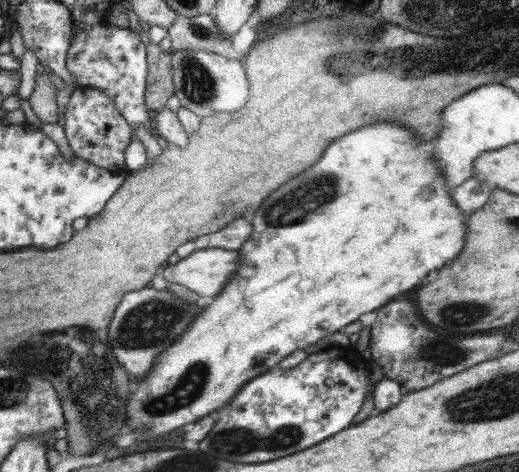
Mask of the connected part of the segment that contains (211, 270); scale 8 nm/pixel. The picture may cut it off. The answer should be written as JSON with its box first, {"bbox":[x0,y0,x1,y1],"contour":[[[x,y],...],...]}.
{"bbox":[160,248,239,296],"contour":[[[221,248],[195,250],[186,258],[180,259],[175,265],[160,270],[167,285],[176,283],[187,290],[195,292],[197,296],[217,296],[227,284],[228,279],[239,268],[238,252]]]}

